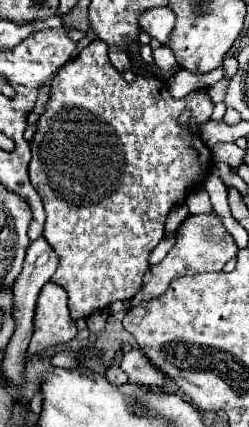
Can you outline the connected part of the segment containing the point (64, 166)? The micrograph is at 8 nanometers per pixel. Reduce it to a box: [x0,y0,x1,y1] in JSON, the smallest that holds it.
[29,40,213,320]

